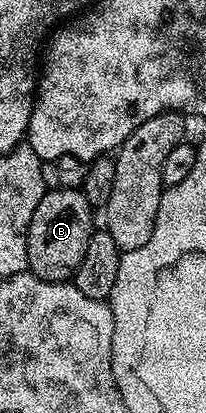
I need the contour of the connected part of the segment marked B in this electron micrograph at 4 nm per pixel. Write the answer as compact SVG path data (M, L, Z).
M82 189L43 193L27 229L27 270L41 280L71 282L85 256L85 248L89 248L93 233L91 214L93 207L85 200Z

